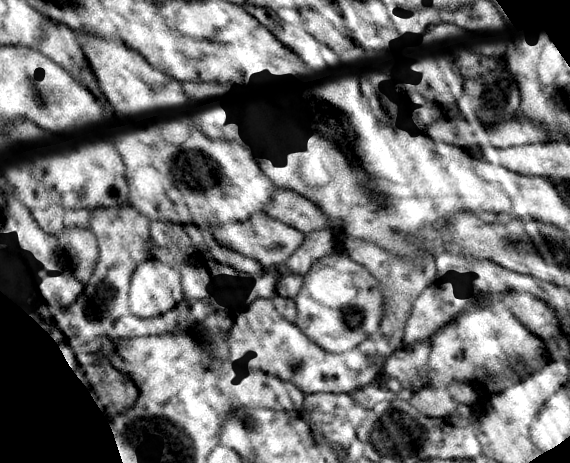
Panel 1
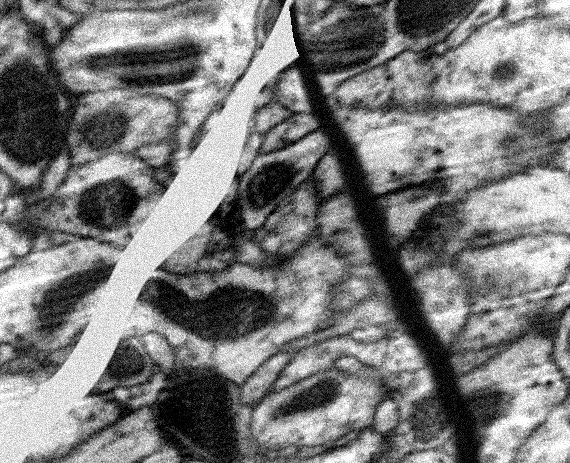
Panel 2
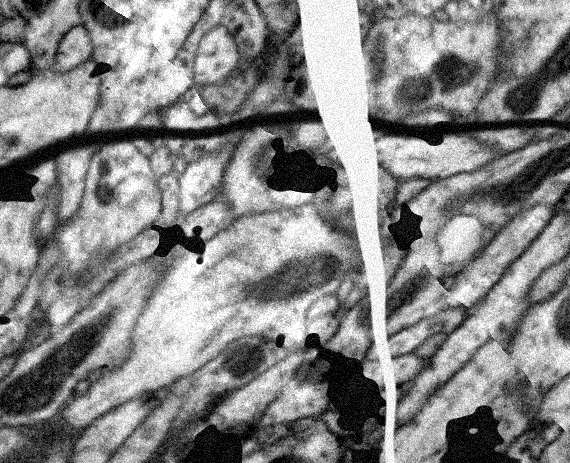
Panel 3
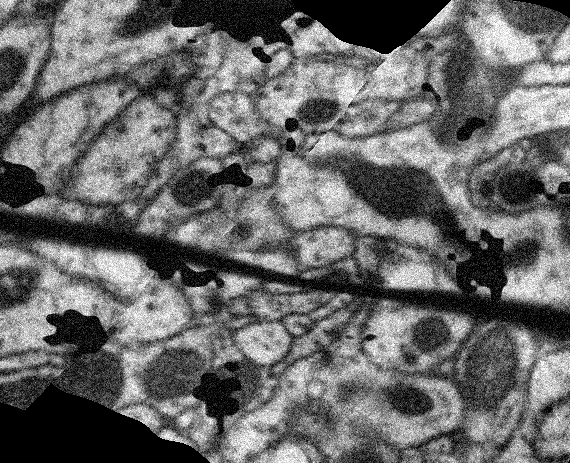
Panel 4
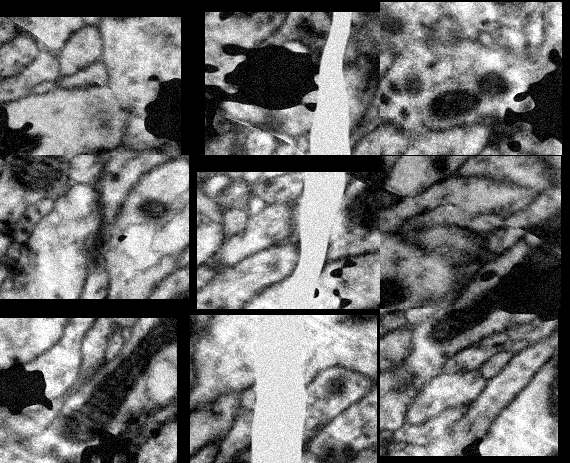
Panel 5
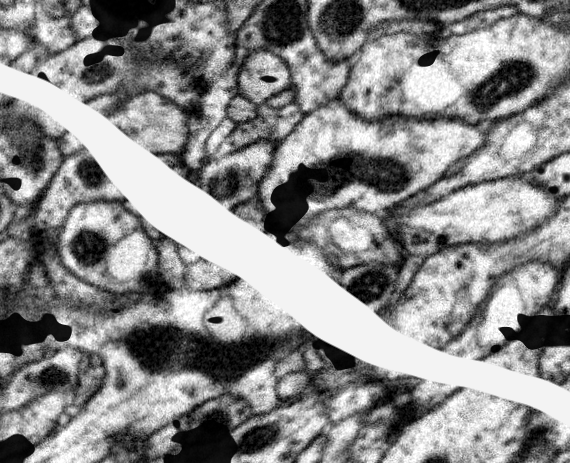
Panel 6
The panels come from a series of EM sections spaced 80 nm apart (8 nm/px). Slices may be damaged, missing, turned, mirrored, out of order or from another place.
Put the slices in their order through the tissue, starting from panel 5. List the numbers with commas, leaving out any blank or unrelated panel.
5, 3, 1, 6, 4, 2

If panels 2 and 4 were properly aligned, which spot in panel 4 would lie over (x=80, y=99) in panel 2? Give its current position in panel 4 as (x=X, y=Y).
(x=442, y=373)

